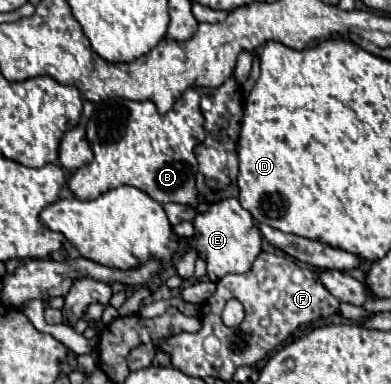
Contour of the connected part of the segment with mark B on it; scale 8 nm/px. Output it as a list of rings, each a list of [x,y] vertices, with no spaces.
[[[194,87],[186,89],[186,91],[182,93],[182,97],[174,103],[174,107],[172,107],[166,115],[160,115],[160,113],[156,111],[156,105],[154,105],[152,101],[110,99],[110,101],[96,103],[92,117],[90,117],[88,123],[86,123],[86,139],[88,139],[88,143],[90,143],[90,149],[92,149],[92,153],[94,153],[94,159],[92,159],[88,165],[80,167],[76,173],[72,173],[70,179],[68,179],[68,185],[70,185],[70,189],[74,191],[74,195],[76,195],[78,199],[82,199],[82,201],[84,201],[84,199],[96,199],[98,195],[102,195],[102,193],[106,193],[106,191],[110,191],[110,189],[116,189],[116,187],[120,187],[120,185],[132,185],[132,187],[138,187],[140,191],[148,193],[148,195],[150,195],[154,201],[158,201],[158,203],[172,203],[172,201],[174,201],[174,203],[192,203],[192,207],[196,207],[198,211],[206,211],[208,205],[206,205],[206,203],[198,203],[198,199],[196,199],[196,167],[198,167],[198,163],[196,163],[196,155],[194,155],[194,147],[196,147],[198,143],[202,143],[204,137],[206,137],[206,133],[204,133],[204,115],[202,115],[202,111],[200,111],[200,93],[198,93]]]

